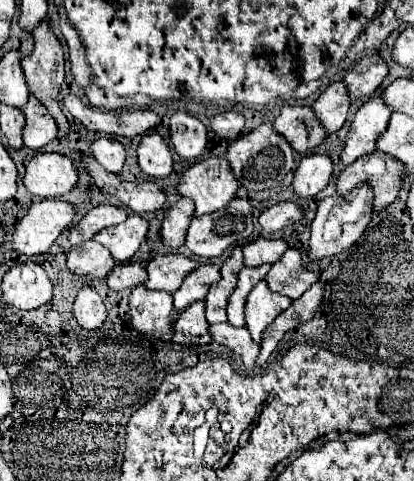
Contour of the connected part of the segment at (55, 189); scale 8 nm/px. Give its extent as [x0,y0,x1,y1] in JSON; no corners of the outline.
[23,153,77,199]

